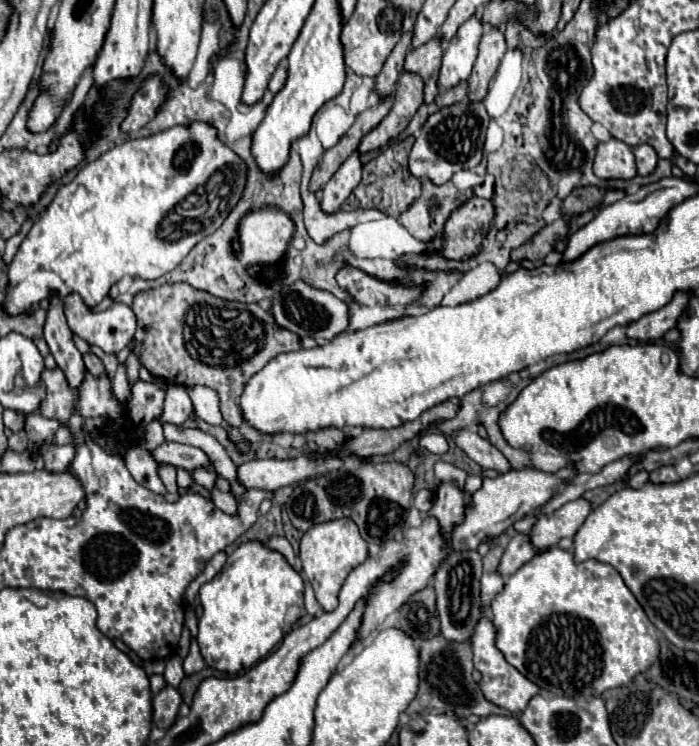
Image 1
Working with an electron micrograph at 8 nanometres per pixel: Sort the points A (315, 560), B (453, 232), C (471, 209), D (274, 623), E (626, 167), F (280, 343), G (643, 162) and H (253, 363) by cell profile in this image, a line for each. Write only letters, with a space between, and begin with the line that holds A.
A
B C
D
E
F H
G

